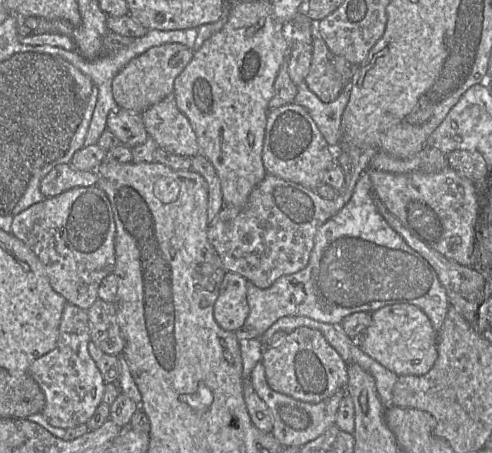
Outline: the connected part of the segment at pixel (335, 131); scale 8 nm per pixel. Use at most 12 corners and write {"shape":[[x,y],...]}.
{"shape":[[306,83],[297,86],[294,103],[304,107],[328,144],[340,150],[341,118],[351,83],[324,103]]}

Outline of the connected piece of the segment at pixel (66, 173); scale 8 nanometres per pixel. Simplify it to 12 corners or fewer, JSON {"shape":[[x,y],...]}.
{"shape":[[59,164],[41,180],[45,198],[97,184],[95,171]]}

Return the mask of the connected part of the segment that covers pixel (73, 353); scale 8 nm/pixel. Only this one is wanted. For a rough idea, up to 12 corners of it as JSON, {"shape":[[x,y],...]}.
{"shape":[[66,302],[56,347],[28,373],[54,427],[85,424],[105,382],[87,311]]}

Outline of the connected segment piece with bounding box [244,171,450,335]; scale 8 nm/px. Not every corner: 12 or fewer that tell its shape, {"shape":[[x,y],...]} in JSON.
{"shape":[[368,171],[307,266],[248,282],[244,326],[339,325],[395,303],[439,332],[434,268],[379,213]]}

